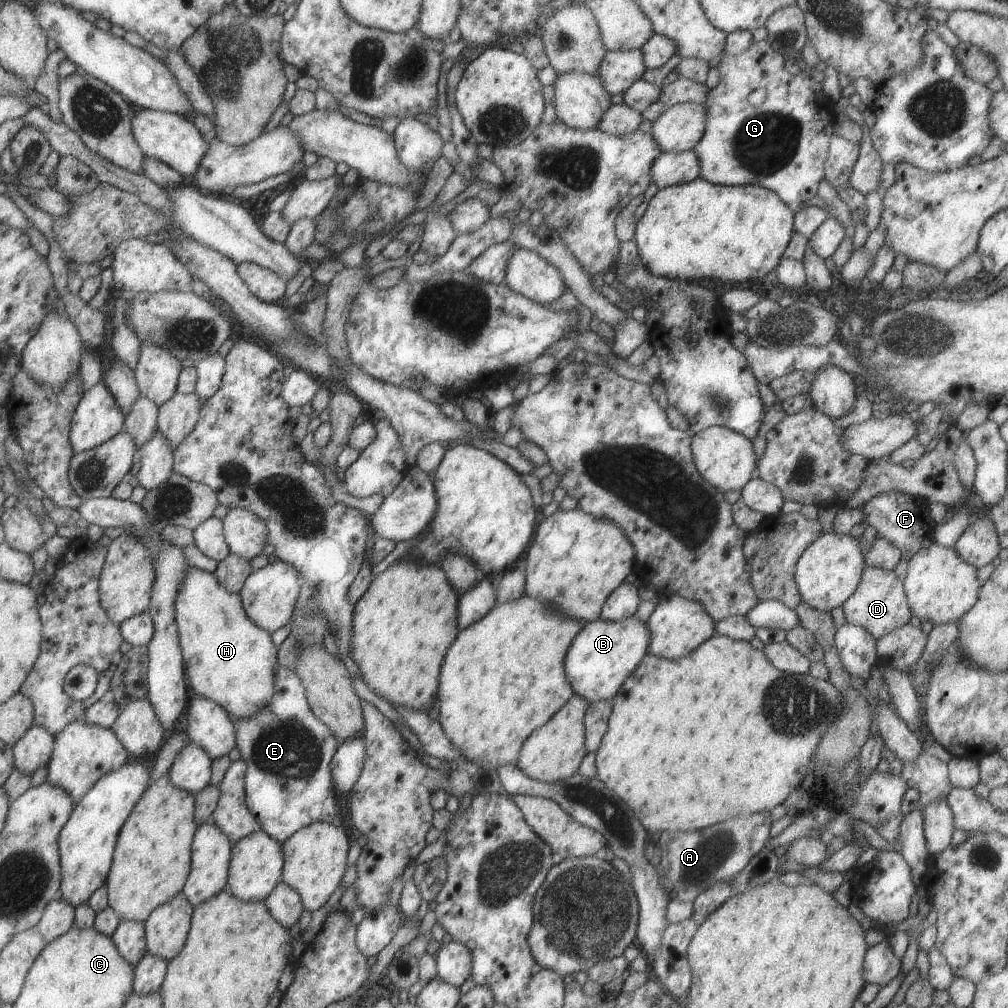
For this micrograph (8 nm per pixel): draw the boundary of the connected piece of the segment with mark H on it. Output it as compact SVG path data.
M192 566L186 570L184 582L176 594L176 624L178 638L185 660L186 676L189 688L202 698L208 698L222 706L234 720L252 718L260 708L272 702L276 694L277 646L272 641L271 632L256 626L252 622L242 604L240 593L228 592L214 573L209 573Z

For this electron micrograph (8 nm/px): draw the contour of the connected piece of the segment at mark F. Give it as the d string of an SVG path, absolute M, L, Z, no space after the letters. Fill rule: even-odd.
M887 491L869 500L862 508L862 523L872 526L877 531L877 537L884 538L896 546L901 552L914 554L927 548L933 540L935 522L930 516L930 508L926 501L898 491Z

